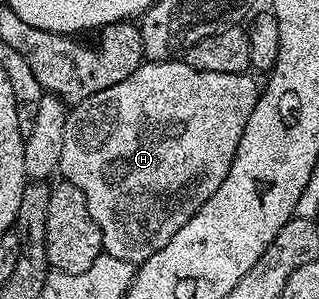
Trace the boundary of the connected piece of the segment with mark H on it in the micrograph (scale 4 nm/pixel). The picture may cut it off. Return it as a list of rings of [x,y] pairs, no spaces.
[[[182,60],[167,62],[145,61],[126,80],[113,86],[107,86],[102,92],[82,100],[68,110],[66,120],[66,136],[62,140],[62,160],[60,161],[59,177],[63,181],[74,184],[74,188],[86,196],[86,208],[90,208],[90,216],[94,216],[94,224],[102,232],[103,253],[118,256],[118,260],[126,260],[133,264],[144,262],[158,248],[166,248],[170,244],[170,236],[182,228],[218,192],[222,180],[226,180],[226,172],[230,172],[230,164],[234,164],[234,156],[238,152],[238,144],[242,140],[242,132],[246,132],[246,120],[250,120],[250,112],[254,112],[254,104],[258,97],[258,82],[251,78],[251,73],[227,74],[226,72],[202,72],[198,68],[190,68]]]

